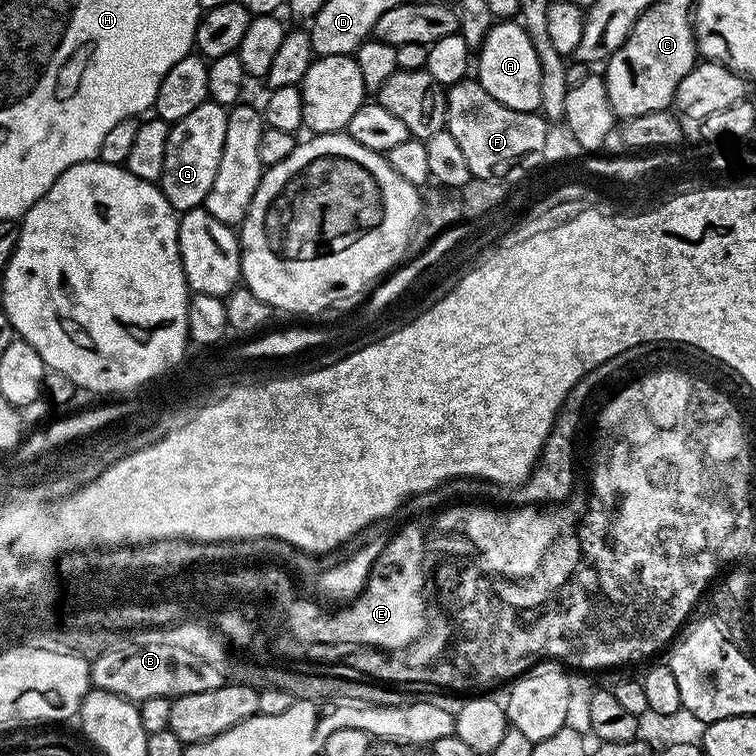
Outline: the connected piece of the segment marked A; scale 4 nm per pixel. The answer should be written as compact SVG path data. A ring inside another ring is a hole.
M496 22L484 36L484 43L478 49L480 61L475 61L474 72L478 77L478 82L487 90L492 97L502 106L510 106L514 110L523 112L535 112L540 108L539 100L539 62L538 54L535 53L531 38L520 22Z

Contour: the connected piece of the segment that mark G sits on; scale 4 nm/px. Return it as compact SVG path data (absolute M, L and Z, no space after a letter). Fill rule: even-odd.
M206 99L186 118L176 121L168 129L166 138L166 162L158 181L160 193L168 199L177 213L183 214L204 203L210 186L214 186L214 174L218 174L218 162L222 162L222 142L226 142L226 118L228 108Z

